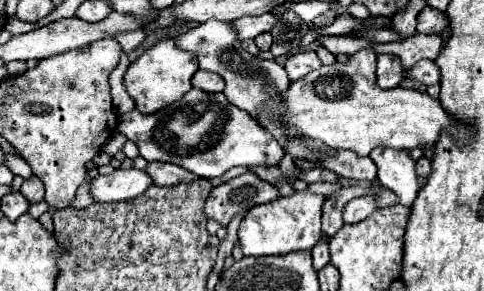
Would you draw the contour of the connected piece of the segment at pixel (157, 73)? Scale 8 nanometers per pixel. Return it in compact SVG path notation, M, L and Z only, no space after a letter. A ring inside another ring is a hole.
M163 39L127 67L123 75L123 85L131 99L135 101L135 109L143 115L149 115L181 99L191 89L191 77L195 71L197 63L193 55L177 49L173 39Z

